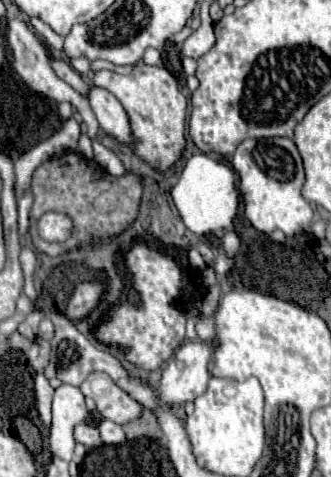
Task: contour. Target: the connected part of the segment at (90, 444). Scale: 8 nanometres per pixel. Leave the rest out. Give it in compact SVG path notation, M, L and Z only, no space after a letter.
M80 423L76 425L74 429L74 439L78 443L82 443L86 449L96 449L102 445L100 441L100 431L94 427L94 425L88 425L88 423Z

